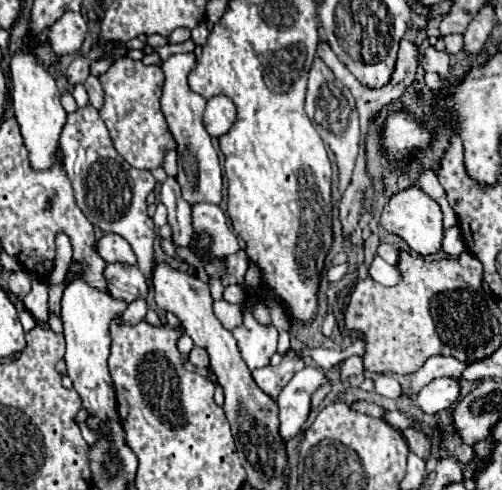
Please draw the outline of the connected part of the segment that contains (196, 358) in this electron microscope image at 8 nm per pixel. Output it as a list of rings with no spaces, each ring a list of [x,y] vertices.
[[[195,346],[195,348],[189,352],[187,360],[189,360],[191,364],[195,364],[197,368],[207,368],[207,366],[209,366],[209,356],[207,356],[207,352],[205,352],[203,348],[199,348],[199,346]]]

